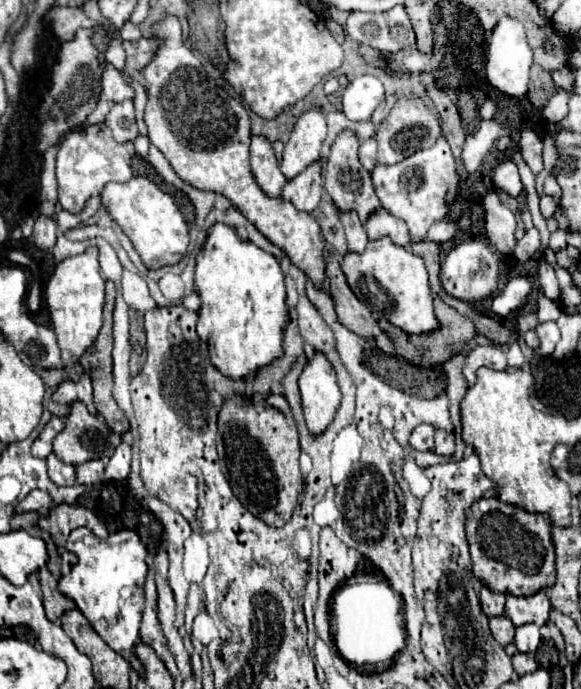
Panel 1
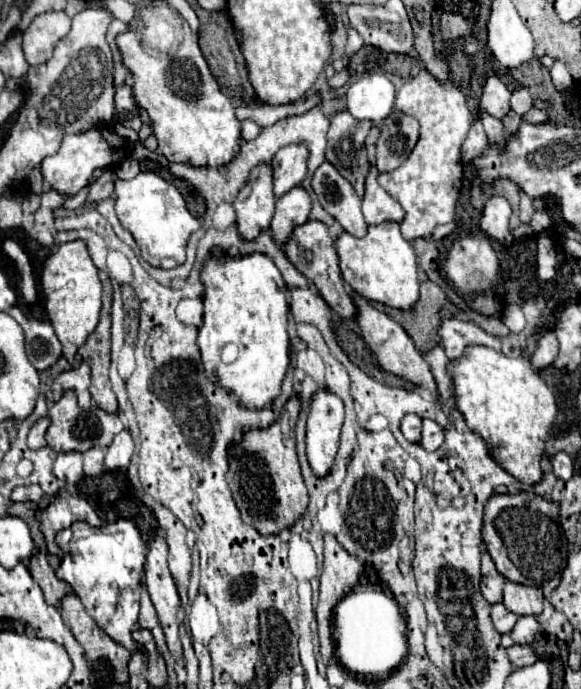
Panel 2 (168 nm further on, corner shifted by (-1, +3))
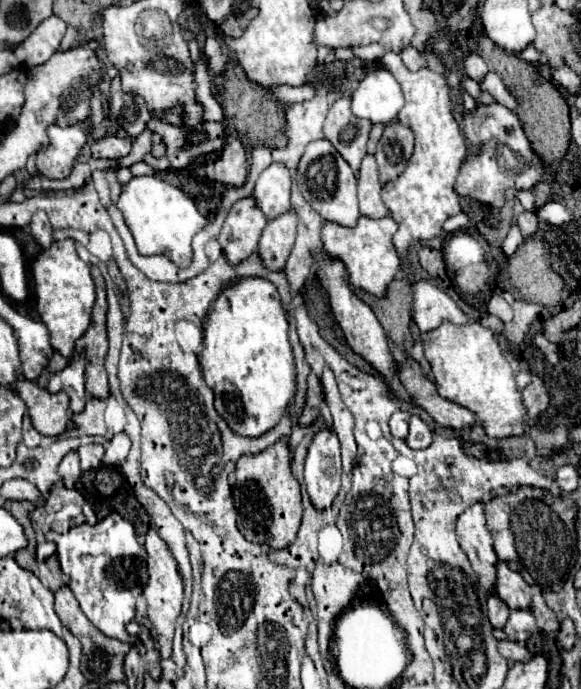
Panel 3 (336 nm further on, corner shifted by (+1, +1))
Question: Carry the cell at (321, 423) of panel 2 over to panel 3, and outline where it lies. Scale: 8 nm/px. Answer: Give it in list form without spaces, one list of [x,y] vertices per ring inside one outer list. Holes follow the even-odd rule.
[[[320,429],[306,457],[306,491],[318,511],[330,509],[340,491],[340,441],[330,429]]]

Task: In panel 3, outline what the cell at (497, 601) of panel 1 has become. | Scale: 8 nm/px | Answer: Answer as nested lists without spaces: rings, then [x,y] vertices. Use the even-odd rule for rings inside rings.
[[[474,503],[466,511],[460,513],[456,521],[456,537],[462,551],[468,555],[472,569],[476,571],[480,585],[486,591],[492,591],[496,581],[496,553],[492,549],[492,535],[486,529],[484,521],[484,505]]]

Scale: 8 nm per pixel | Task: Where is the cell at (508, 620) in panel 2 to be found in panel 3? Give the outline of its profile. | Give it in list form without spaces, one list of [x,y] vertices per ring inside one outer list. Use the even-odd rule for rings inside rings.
[[[496,595],[488,597],[488,619],[494,625],[494,629],[502,629],[504,627],[506,619],[508,619],[508,613],[510,613],[510,609],[502,599],[498,599]]]

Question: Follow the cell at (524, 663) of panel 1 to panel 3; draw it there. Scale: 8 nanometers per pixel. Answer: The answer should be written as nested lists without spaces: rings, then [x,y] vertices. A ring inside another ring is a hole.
[[[500,641],[498,643],[498,651],[500,651],[500,655],[504,655],[506,659],[510,659],[510,661],[528,661],[532,655],[530,655],[530,651],[522,645],[522,643],[516,643],[516,641]]]

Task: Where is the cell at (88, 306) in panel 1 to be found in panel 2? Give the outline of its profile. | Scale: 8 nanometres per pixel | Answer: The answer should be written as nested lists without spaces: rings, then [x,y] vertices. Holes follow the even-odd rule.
[[[70,241],[66,245],[60,245],[56,253],[52,253],[46,259],[40,281],[46,295],[46,313],[62,343],[62,355],[68,359],[68,363],[74,363],[78,347],[96,329],[98,319],[100,319],[102,285],[98,279],[98,269],[88,255],[86,243]]]

